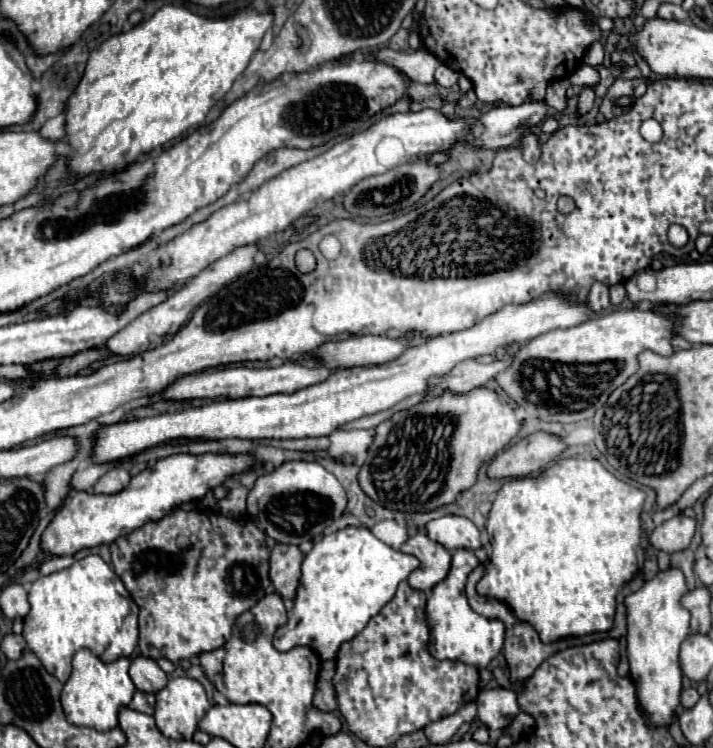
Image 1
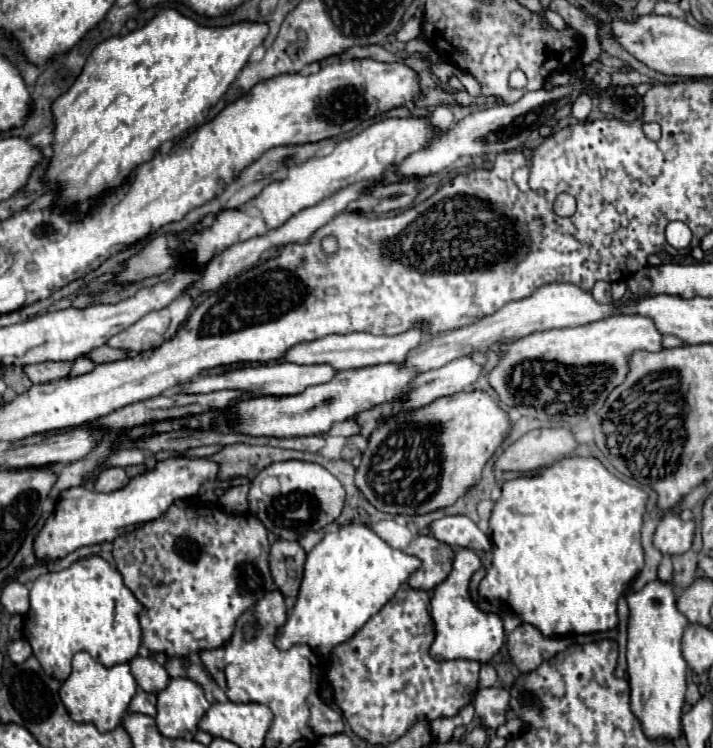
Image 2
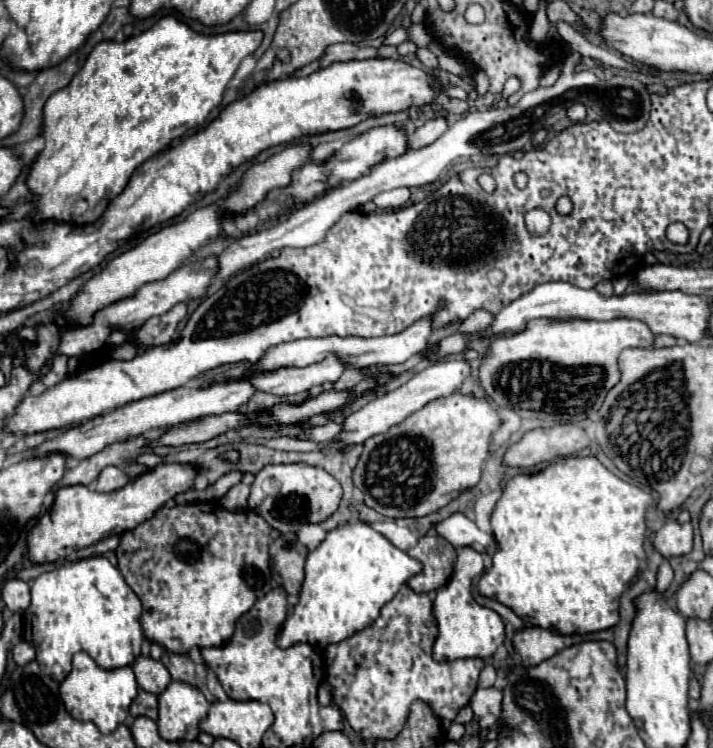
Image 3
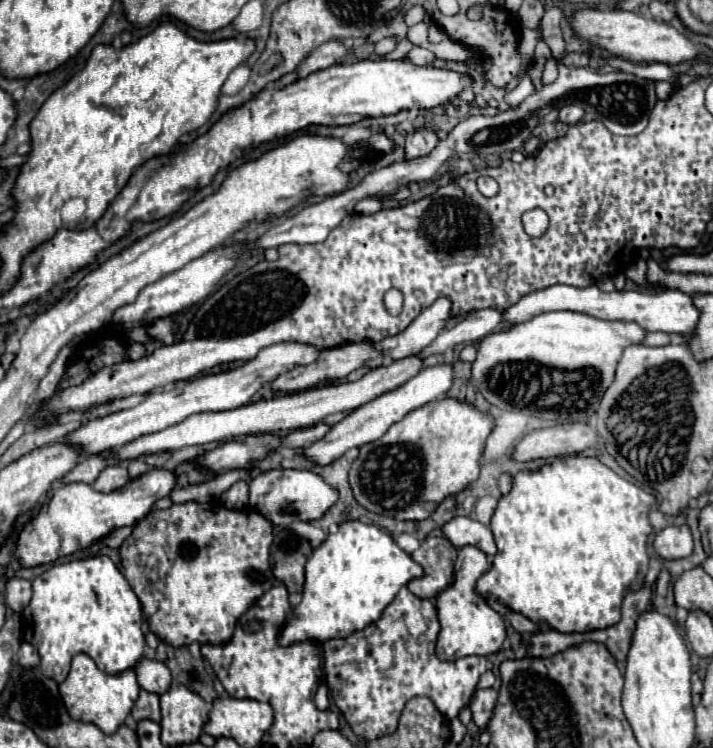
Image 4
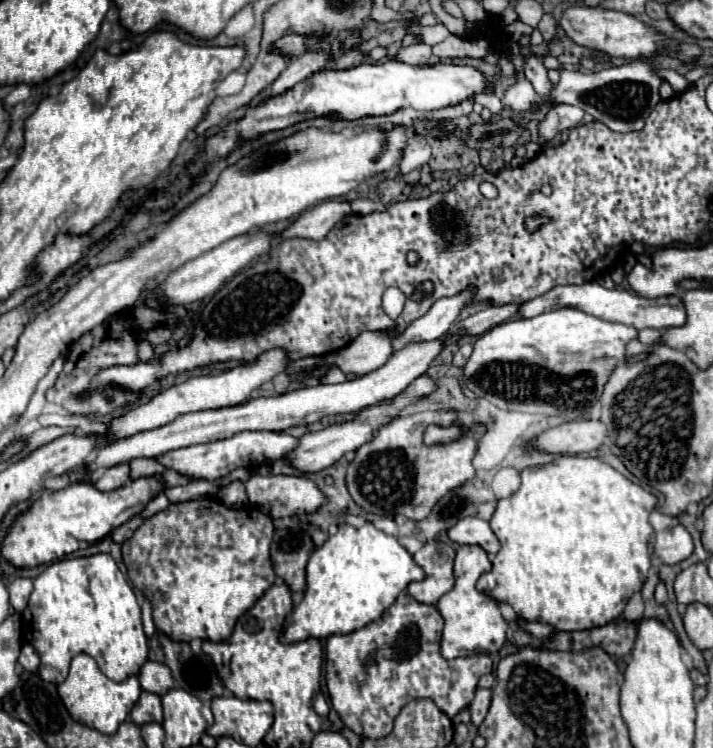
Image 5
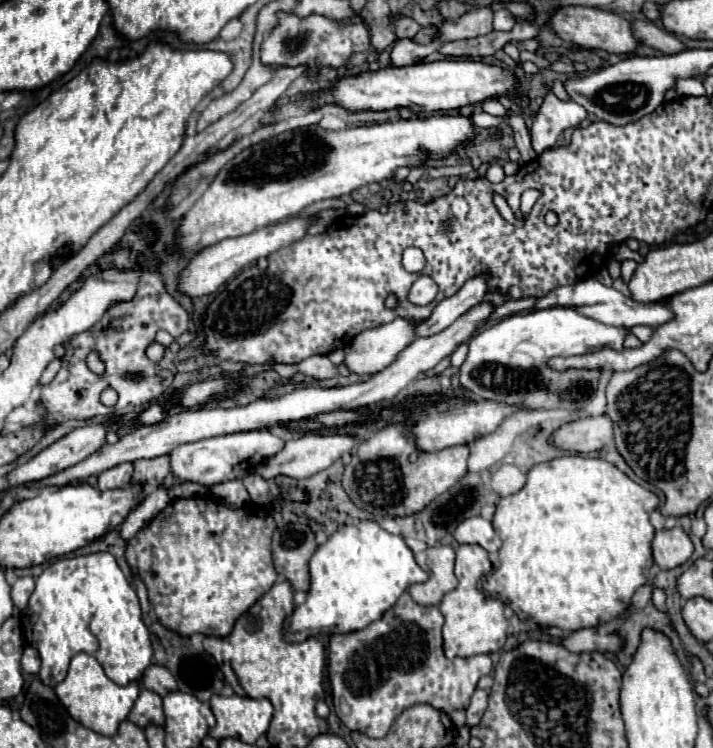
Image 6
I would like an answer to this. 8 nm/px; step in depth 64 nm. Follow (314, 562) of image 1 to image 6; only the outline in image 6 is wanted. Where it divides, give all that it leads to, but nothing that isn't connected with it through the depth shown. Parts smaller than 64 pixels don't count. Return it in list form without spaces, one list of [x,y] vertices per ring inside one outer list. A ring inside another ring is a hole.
[[[372,520],[340,526],[310,558],[308,598],[294,608],[286,640],[304,642],[310,636],[362,630],[392,608],[408,584],[426,578],[428,574],[416,564],[412,550],[400,536],[388,534]]]

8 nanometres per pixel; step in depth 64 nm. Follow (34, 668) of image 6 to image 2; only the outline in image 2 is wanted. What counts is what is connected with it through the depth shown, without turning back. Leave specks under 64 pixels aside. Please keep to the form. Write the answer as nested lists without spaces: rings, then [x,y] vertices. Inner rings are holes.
[[[12,640],[10,644],[8,644],[8,656],[10,656],[10,660],[12,662],[16,662],[16,664],[20,664],[20,662],[24,662],[28,656],[32,654],[32,648],[30,648],[30,644],[26,642],[26,640]]]

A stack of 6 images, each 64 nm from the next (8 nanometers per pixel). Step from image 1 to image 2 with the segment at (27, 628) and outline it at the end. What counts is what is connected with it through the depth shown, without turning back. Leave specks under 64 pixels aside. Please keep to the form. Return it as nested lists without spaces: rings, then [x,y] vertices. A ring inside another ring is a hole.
[[[100,556],[76,560],[70,568],[48,572],[34,580],[30,588],[30,610],[24,615],[24,638],[44,672],[64,682],[70,676],[72,656],[86,650],[100,664],[130,662],[140,648],[138,614],[142,604],[124,586],[118,570]]]

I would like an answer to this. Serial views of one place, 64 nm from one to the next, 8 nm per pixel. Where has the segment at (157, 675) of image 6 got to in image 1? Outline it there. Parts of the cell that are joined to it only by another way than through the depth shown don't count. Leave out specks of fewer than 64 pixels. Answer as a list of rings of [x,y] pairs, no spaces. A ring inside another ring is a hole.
[[[138,656],[132,660],[130,676],[132,676],[134,686],[140,692],[158,692],[168,682],[168,676],[162,672],[162,668],[156,664],[156,660],[144,658],[144,656]]]

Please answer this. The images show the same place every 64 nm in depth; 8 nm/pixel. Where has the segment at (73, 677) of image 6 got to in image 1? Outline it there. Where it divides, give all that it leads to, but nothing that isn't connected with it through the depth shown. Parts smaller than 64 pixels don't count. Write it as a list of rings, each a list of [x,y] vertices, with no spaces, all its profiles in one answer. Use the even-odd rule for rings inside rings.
[[[82,648],[72,658],[72,674],[62,688],[62,708],[66,720],[76,726],[96,728],[100,732],[112,730],[118,726],[118,710],[128,706],[136,688],[128,676],[130,658],[118,658],[114,662],[104,662],[94,656],[88,648]]]

